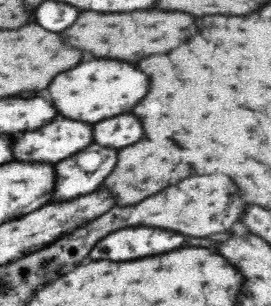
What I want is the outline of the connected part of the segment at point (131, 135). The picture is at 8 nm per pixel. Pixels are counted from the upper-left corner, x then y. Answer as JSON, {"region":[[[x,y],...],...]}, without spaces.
{"region":[[[120,114],[116,118],[108,118],[104,122],[94,124],[94,142],[98,142],[100,146],[124,148],[128,144],[138,142],[142,136],[142,124],[132,114]]]}

